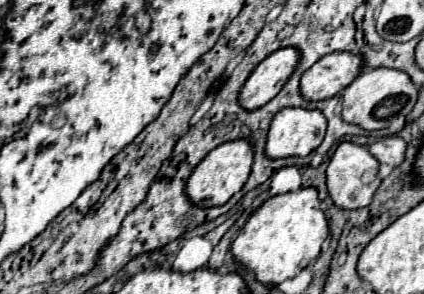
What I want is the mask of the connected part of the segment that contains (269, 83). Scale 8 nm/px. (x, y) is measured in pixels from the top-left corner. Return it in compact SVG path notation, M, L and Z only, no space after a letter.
M282 47L270 53L248 77L240 91L240 105L244 109L258 109L274 99L298 67L300 51L296 47Z

